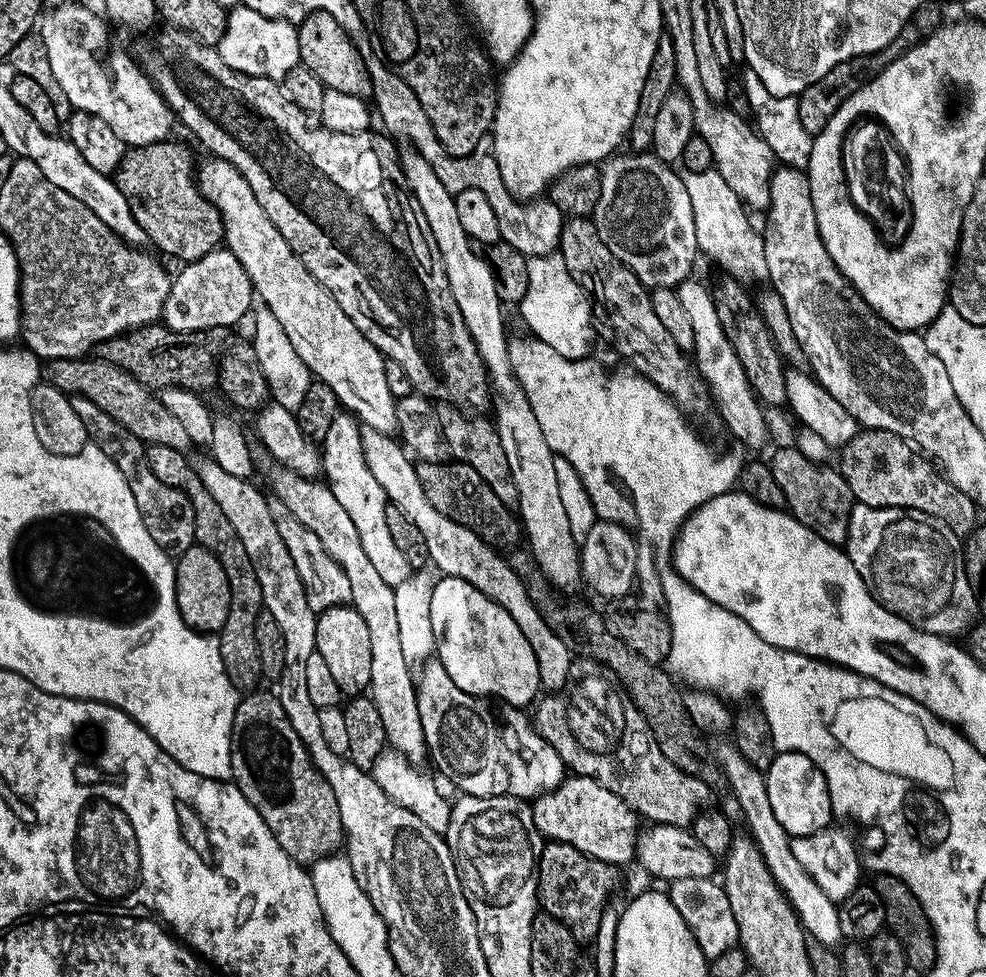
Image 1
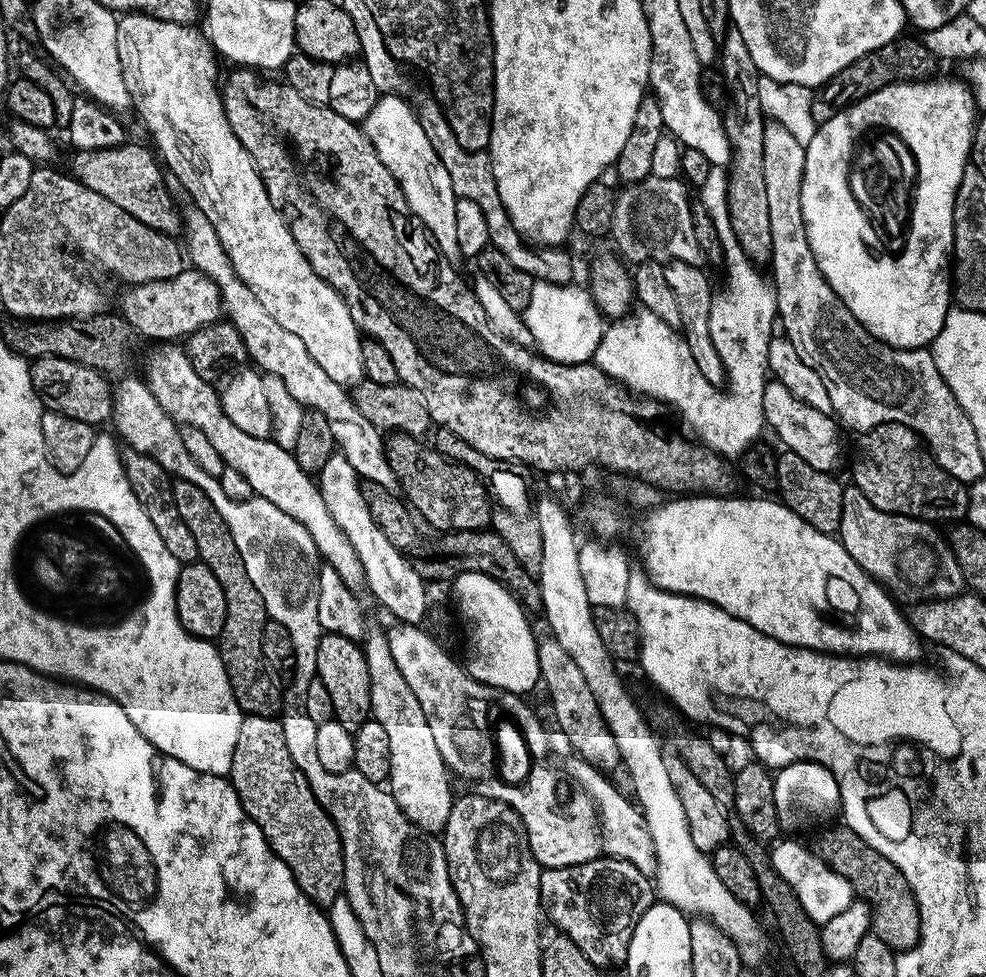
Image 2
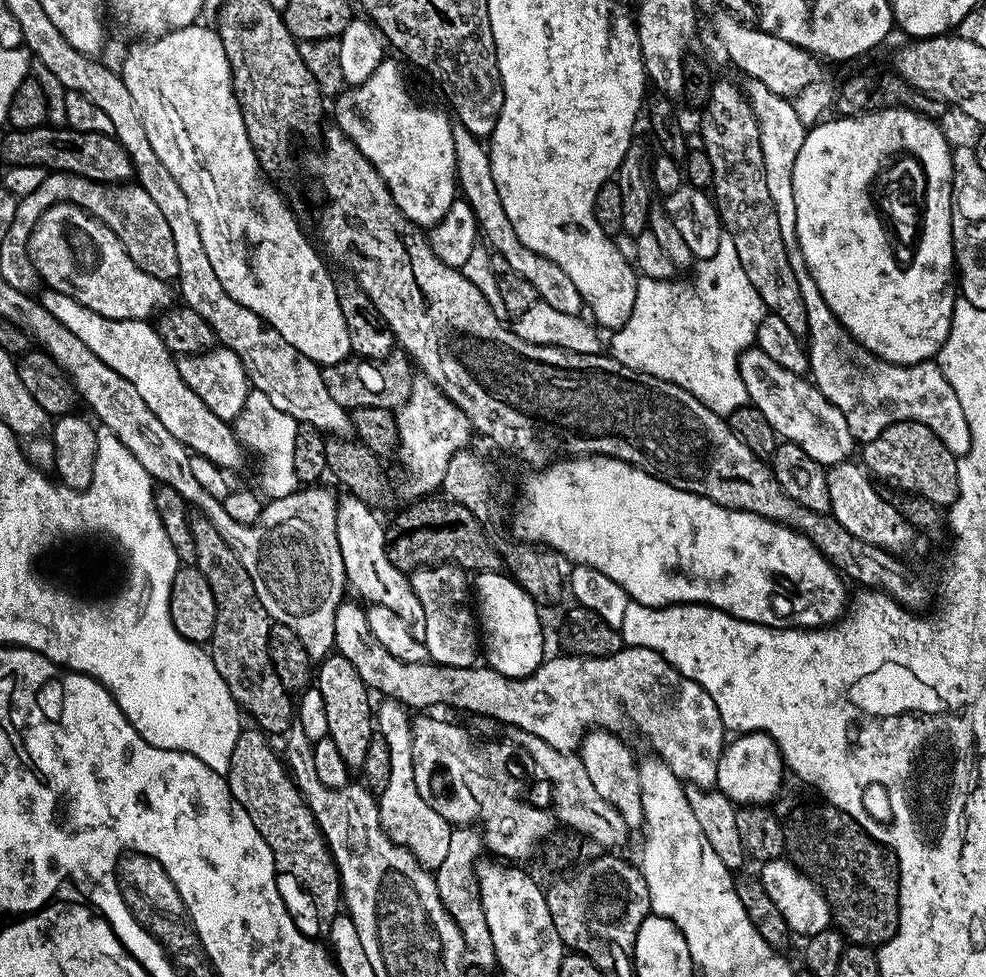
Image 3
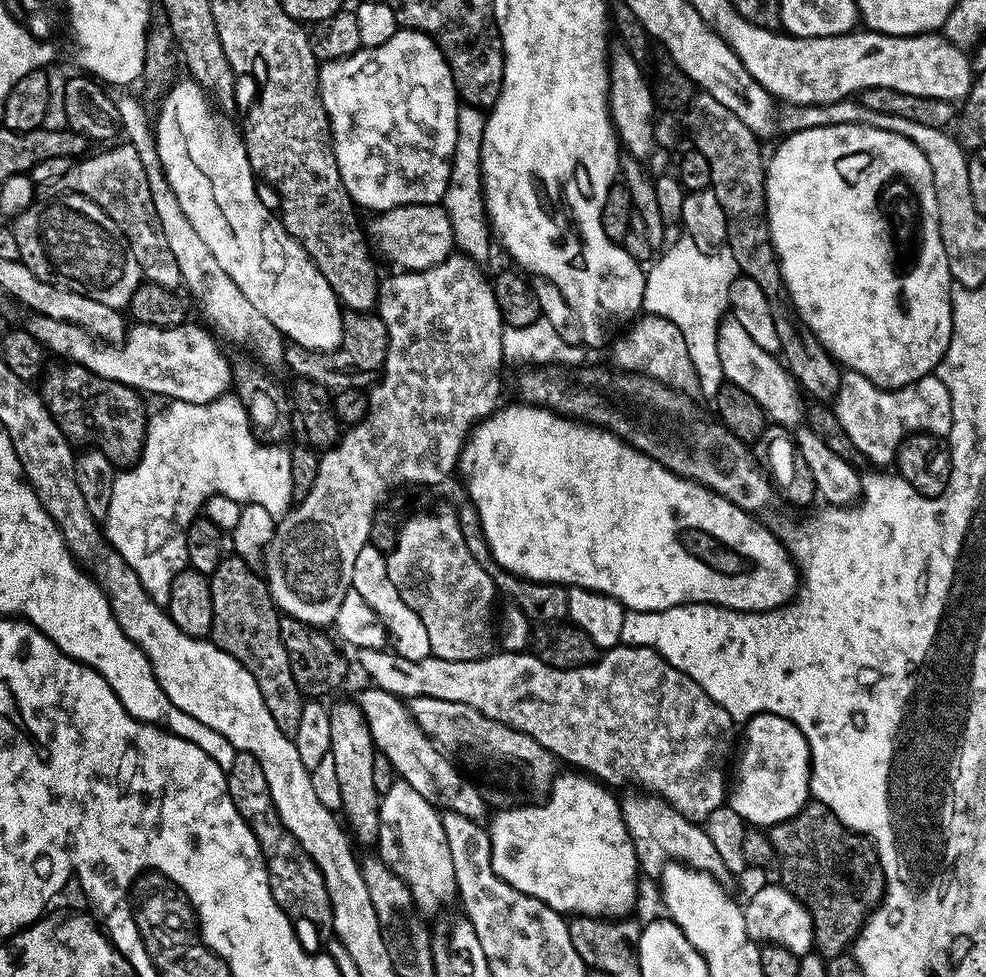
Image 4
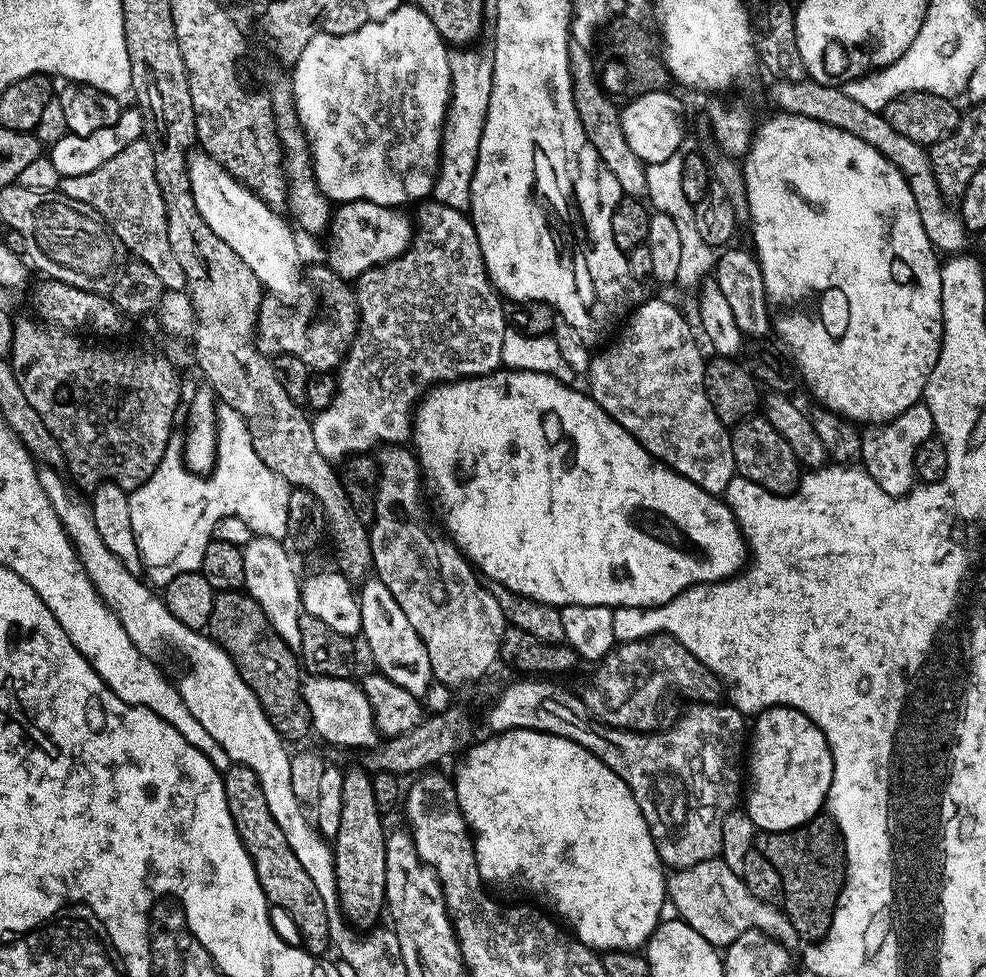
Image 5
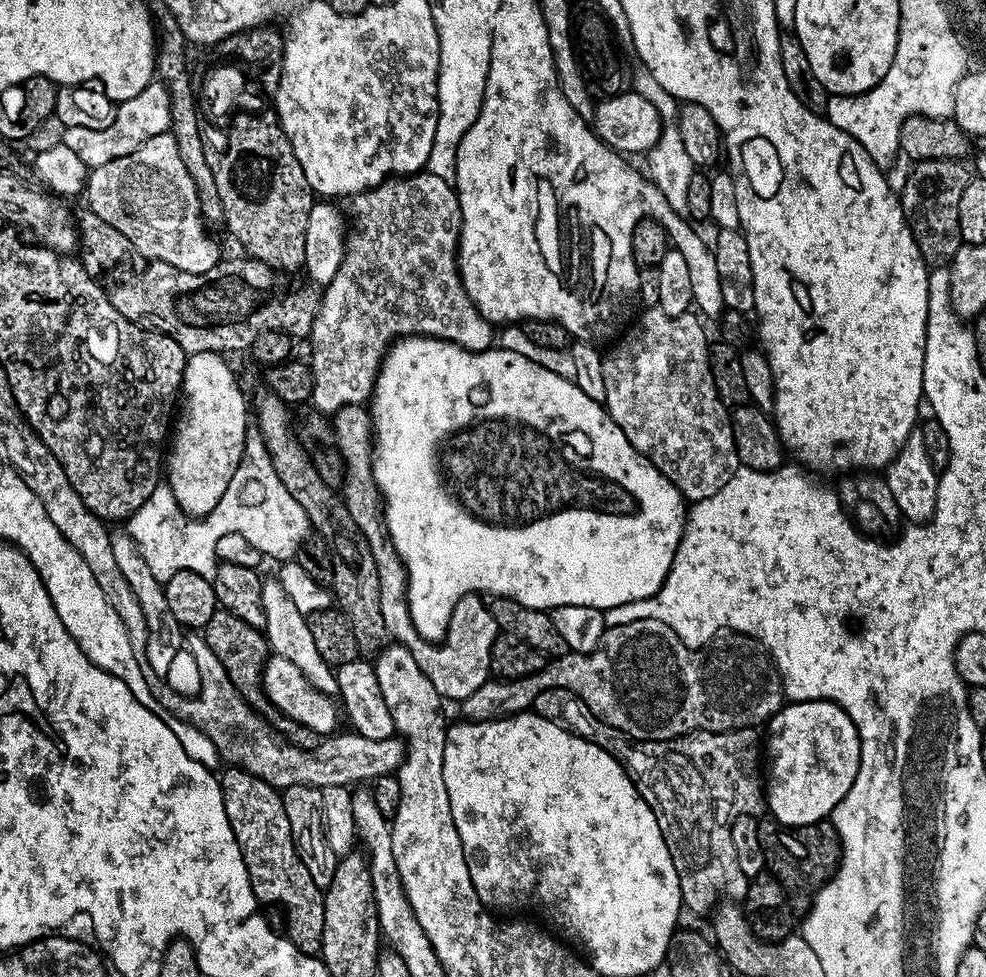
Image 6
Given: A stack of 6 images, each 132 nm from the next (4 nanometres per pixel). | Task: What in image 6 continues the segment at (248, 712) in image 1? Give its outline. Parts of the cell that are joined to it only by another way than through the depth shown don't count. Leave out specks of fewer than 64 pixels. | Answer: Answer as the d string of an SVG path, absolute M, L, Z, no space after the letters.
M237 766L225 767L218 779L224 795L226 818L246 862L252 893L261 905L273 904L281 908L284 924L288 927L288 941L307 956L316 956L322 946L324 894L322 889L314 886L314 878L310 878L302 858L298 858L283 795L262 778Z

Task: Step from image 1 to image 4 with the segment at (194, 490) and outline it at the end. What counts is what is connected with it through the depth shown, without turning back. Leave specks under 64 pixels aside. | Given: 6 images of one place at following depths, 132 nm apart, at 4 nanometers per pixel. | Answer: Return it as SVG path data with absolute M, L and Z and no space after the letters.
M239 554L231 555L225 555L221 559L208 582L210 598L214 602L214 622L210 639L223 652L230 654L242 666L246 666L250 674L254 674L254 682L258 682L258 690L262 690L262 702L266 702L270 718L274 718L274 723L277 724L278 730L282 730L282 734L295 738L306 697L294 682L290 658L286 654L286 646L282 646L281 613L272 601L268 585L262 579L261 573L259 576L248 565L251 563L245 557Z

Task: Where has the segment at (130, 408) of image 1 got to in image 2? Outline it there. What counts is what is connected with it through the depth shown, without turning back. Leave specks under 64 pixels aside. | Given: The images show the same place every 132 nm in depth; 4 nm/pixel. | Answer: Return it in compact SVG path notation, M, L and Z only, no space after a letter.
M43 356L31 361L30 378L41 405L47 411L66 414L66 418L78 418L93 426L108 424L112 419L112 388L105 373L96 368L87 368L66 358Z

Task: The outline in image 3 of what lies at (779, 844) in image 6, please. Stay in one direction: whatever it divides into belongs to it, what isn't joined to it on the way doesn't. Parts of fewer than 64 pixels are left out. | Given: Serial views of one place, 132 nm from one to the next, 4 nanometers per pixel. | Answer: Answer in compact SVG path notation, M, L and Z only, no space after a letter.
M827 802L819 803L820 804L814 805L813 808L800 808L793 814L792 817L789 818L789 820L785 819L783 821L784 856L798 869L801 874L815 882L817 888L819 888L820 892L826 898L828 908L832 911L832 924L835 925L840 935L844 937L848 944L879 946L896 933L896 917L900 914L900 889L898 887L898 880L894 875L893 869L892 872L888 869L889 857L886 855L885 849L881 847L877 841L872 839L872 835L870 835L857 820L850 818L850 814L846 814L842 810L838 810L835 806L833 806L833 804L829 804Z

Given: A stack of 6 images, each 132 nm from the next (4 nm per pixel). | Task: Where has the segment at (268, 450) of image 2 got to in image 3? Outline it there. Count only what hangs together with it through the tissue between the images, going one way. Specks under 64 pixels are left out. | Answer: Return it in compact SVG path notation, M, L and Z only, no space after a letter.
M51 290L45 291L45 293L45 296L42 296L44 308L50 310L50 314L54 314L54 318L58 318L58 322L62 322L62 326L66 326L66 330L70 330L70 334L82 338L82 342L86 342L86 346L90 346L90 350L94 350L94 354L98 354L98 358L102 358L102 362L106 362L106 366L110 366L110 370L118 370L118 374L122 374L122 378L126 378L126 382L130 382L130 386L134 386L134 390L138 390L142 402L146 402L146 406L150 406L150 410L154 410L154 418L158 418L158 422L162 422L162 426L166 426L166 430L170 430L170 434L174 434L174 438L178 438L178 442L182 442L189 453L205 456L223 470L236 468L243 462L246 452L235 434L233 425L229 421L215 416L210 410L210 406L206 406L206 402L202 402L202 398L198 398L198 394L194 394L194 390L190 390L190 386L186 386L173 353L169 352L155 327L148 320L106 318L102 314L82 306L66 294Z

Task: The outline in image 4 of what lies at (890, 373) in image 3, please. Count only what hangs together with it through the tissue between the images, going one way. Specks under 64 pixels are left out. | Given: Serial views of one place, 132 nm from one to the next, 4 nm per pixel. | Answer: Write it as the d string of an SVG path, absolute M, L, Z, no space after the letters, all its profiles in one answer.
M845 371L838 380L835 404L836 420L841 430L872 466L891 465L906 437L927 434L947 438L952 425L950 390L934 374L901 388L880 388L862 374Z

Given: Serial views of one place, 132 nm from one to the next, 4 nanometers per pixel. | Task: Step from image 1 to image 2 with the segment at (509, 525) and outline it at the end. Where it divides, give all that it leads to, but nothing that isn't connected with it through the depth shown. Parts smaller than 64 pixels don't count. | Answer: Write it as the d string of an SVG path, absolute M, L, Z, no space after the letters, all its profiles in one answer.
M393 432L384 441L390 468L394 470L399 491L411 511L430 527L437 528L435 531L440 534L462 530L485 531L492 523L494 500L481 473L456 460L448 460L435 447L428 445L427 448L424 443L423 439L405 432Z

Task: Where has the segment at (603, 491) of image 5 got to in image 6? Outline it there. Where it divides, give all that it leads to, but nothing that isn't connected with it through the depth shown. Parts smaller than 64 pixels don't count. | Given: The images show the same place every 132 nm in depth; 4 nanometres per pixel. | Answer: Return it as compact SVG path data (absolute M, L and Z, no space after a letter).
M405 336L393 343L387 354L384 355L384 361L380 364L380 373L376 375L376 388L372 391L370 401L370 415L374 437L372 473L384 505L384 521L388 527L388 536L392 539L392 545L396 548L396 554L399 556L401 564L404 565L404 574L408 581L408 613L414 622L414 630L418 630L418 634L424 640L433 642L443 640L450 618L456 615L456 607L463 596L489 592L489 597L505 596L527 608L551 610L558 606L581 604L582 606L594 606L601 610L607 610L614 606L622 606L626 602L645 600L655 596L656 591L662 586L662 582L674 562L674 554L678 550L680 539L684 533L686 501L679 490L641 452L634 450L634 446L628 441L626 434L622 434L620 427L610 418L608 409L604 407L603 403L590 398L590 394L582 394L582 390L576 384L575 379L559 376L554 370L550 370L530 358L522 358L522 354L514 354L514 350L506 350L499 346L488 348L485 352L471 352L462 346L452 344L449 340L435 340L433 336Z

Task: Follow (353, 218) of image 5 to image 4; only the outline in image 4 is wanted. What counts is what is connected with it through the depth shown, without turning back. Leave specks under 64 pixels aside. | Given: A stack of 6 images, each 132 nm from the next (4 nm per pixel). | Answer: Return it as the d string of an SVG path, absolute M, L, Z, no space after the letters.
M443 203L407 204L373 215L371 219L372 225L367 225L366 232L375 251L397 264L397 269L421 272L453 255L452 227Z

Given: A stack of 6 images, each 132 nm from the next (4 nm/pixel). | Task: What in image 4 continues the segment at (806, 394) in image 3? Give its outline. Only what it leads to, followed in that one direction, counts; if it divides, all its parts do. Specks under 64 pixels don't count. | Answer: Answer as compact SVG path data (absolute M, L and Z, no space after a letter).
M731 314L725 315L718 326L718 362L722 362L725 381L746 390L746 394L750 394L750 398L762 406L765 417L771 423L773 420L792 430L803 421L800 420L804 416L804 404L800 401L802 392L791 372L773 353L762 350L762 346L758 346L758 342L746 334L742 322L735 320Z

